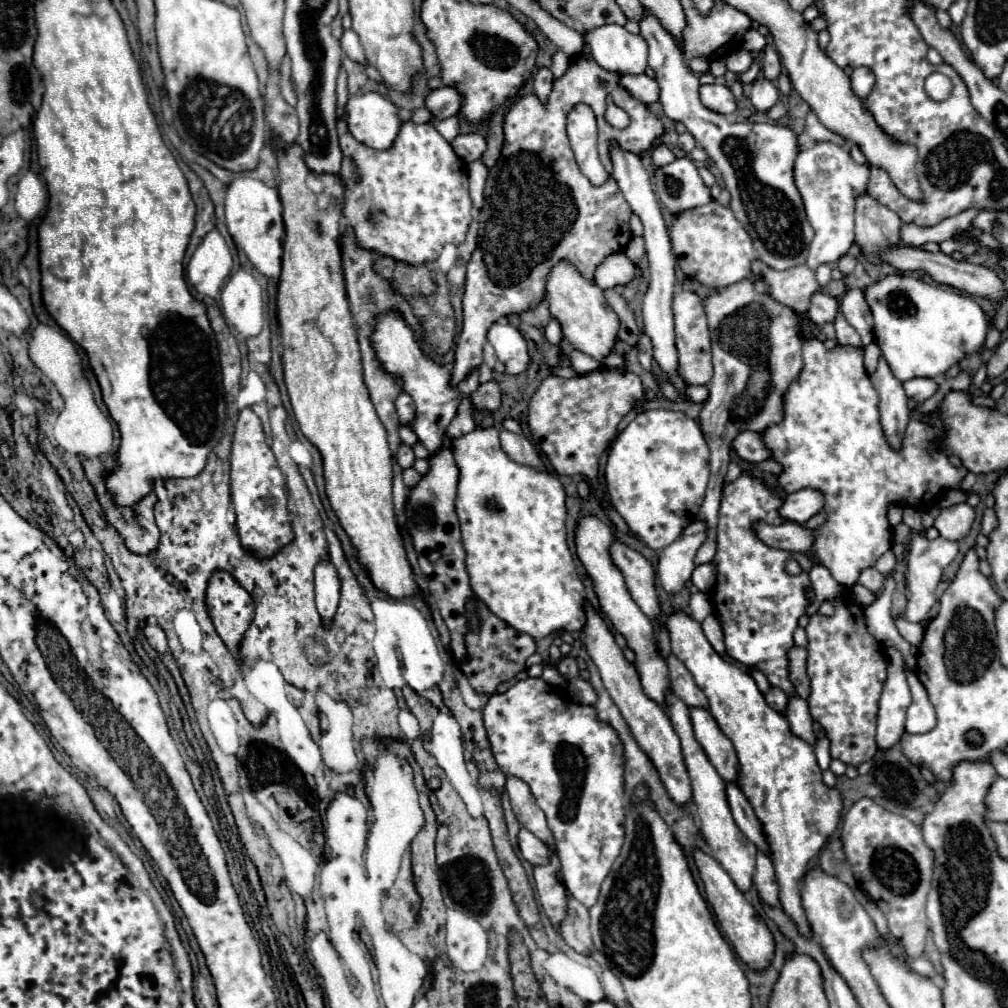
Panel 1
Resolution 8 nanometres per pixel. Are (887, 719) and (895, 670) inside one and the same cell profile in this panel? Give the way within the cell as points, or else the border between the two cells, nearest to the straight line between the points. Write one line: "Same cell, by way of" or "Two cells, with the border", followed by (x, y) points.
Same cell, by way of (896, 701)

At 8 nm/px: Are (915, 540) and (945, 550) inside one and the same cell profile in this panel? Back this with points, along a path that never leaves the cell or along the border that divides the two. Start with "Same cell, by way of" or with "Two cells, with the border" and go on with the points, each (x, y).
Same cell, by way of (916, 561)

